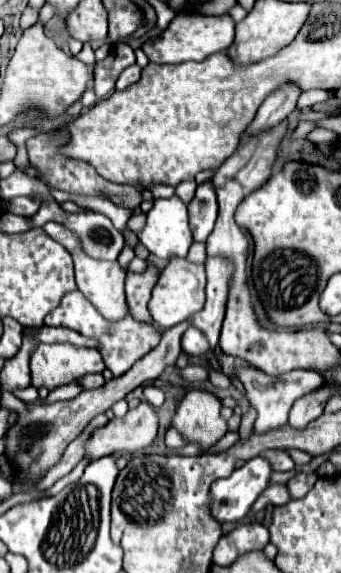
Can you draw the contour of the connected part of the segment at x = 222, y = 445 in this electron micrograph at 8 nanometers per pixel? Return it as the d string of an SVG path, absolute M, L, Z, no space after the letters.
M228 431L225 436L206 451L206 453L219 453L225 451L233 446L234 442L236 442L236 432Z

